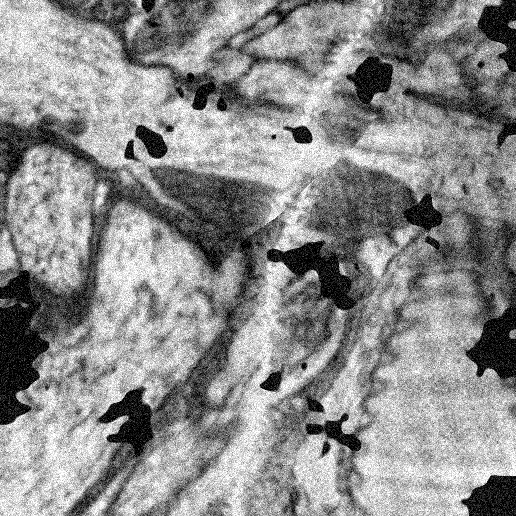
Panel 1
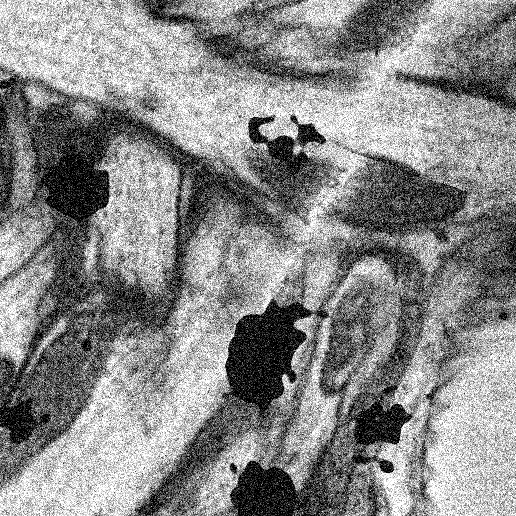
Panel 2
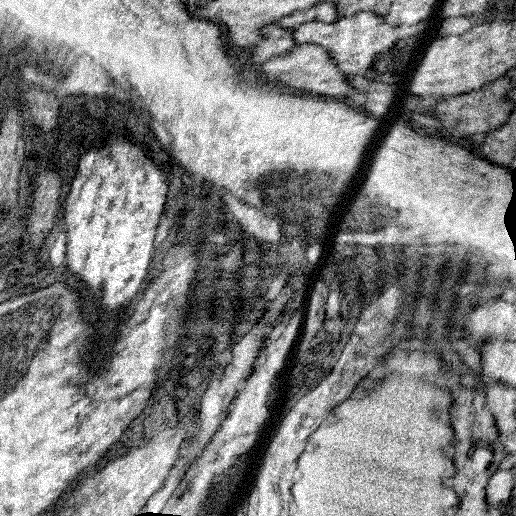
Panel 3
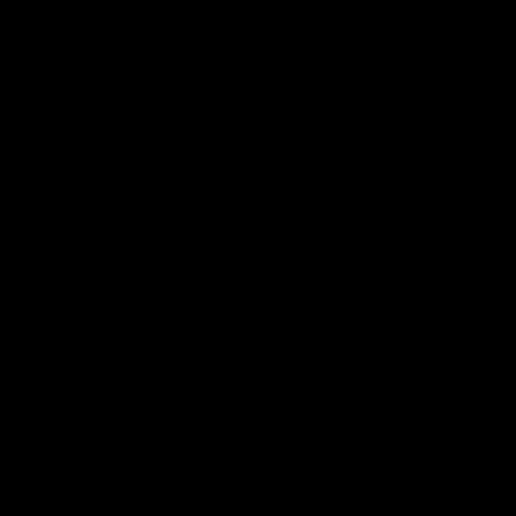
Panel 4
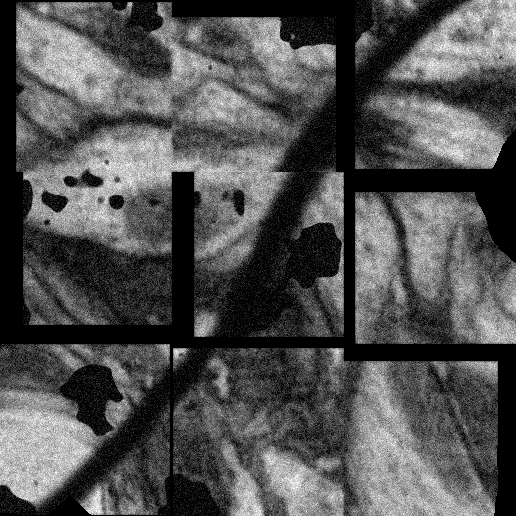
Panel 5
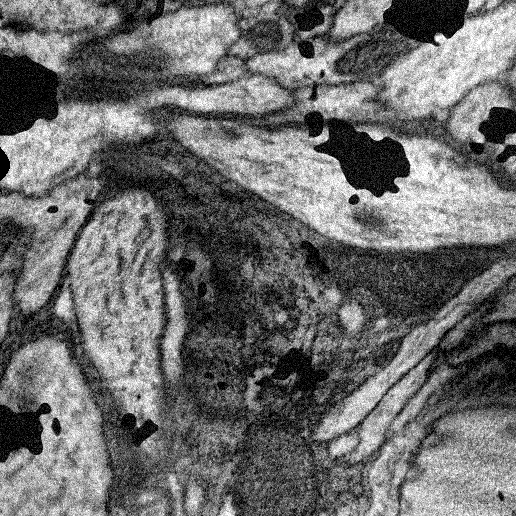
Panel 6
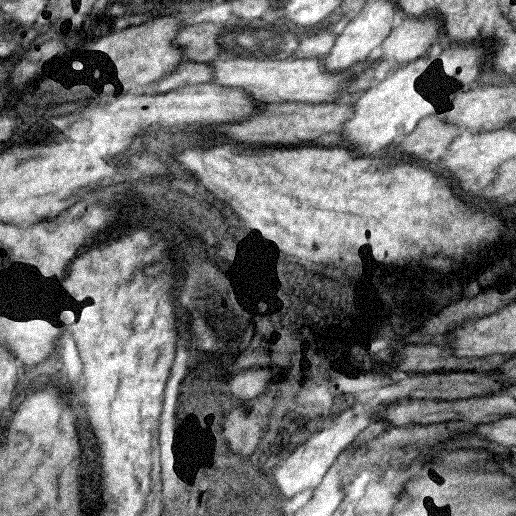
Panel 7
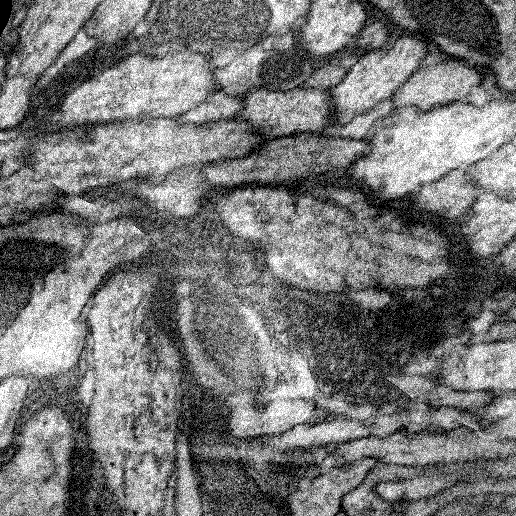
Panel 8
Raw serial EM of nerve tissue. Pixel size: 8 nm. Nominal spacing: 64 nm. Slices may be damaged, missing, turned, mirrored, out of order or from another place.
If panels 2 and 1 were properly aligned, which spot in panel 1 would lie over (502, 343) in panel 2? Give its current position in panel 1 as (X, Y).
(436, 347)

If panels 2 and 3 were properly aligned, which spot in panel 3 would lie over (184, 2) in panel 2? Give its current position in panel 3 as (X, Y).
(223, 5)

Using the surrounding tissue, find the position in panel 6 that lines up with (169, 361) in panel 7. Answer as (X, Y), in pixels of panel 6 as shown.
(162, 322)

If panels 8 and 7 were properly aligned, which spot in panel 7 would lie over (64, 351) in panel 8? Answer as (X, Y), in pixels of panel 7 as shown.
(42, 347)

